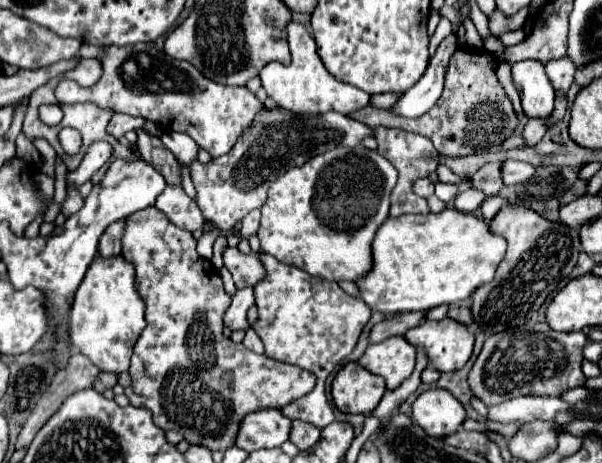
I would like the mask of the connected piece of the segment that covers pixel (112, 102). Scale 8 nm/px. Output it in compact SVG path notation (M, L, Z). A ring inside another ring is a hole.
M82 43L80 55L98 59L102 63L102 69L104 69L102 77L94 87L88 87L88 89L82 89L82 87L56 87L56 99L58 101L62 101L64 105L68 105L68 103L94 103L100 109L108 109L112 113L124 113L124 115L132 115L132 117L152 119L152 121L156 121L160 125L162 125L162 121L170 121L168 123L170 131L188 133L212 157L226 155L234 147L234 143L242 135L242 131L250 125L250 121L254 119L258 109L264 107L256 99L256 95L252 91L248 91L246 87L218 85L218 83L202 77L202 73L198 73L198 69L192 69L190 63L166 57L154 45L96 47L96 45L90 45L90 43Z

